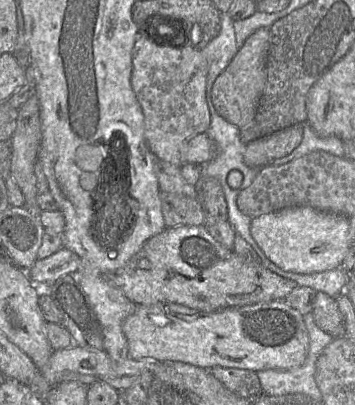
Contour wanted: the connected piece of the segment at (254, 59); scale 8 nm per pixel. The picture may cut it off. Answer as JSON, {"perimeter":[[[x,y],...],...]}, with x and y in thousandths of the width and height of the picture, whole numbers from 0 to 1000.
{"perimeter":[[[730,69],[670,121],[665,136],[611,188],[594,225],[611,279],[670,319],[699,314],[721,284],[749,200],[749,151],[758,121],[758,69]]]}

